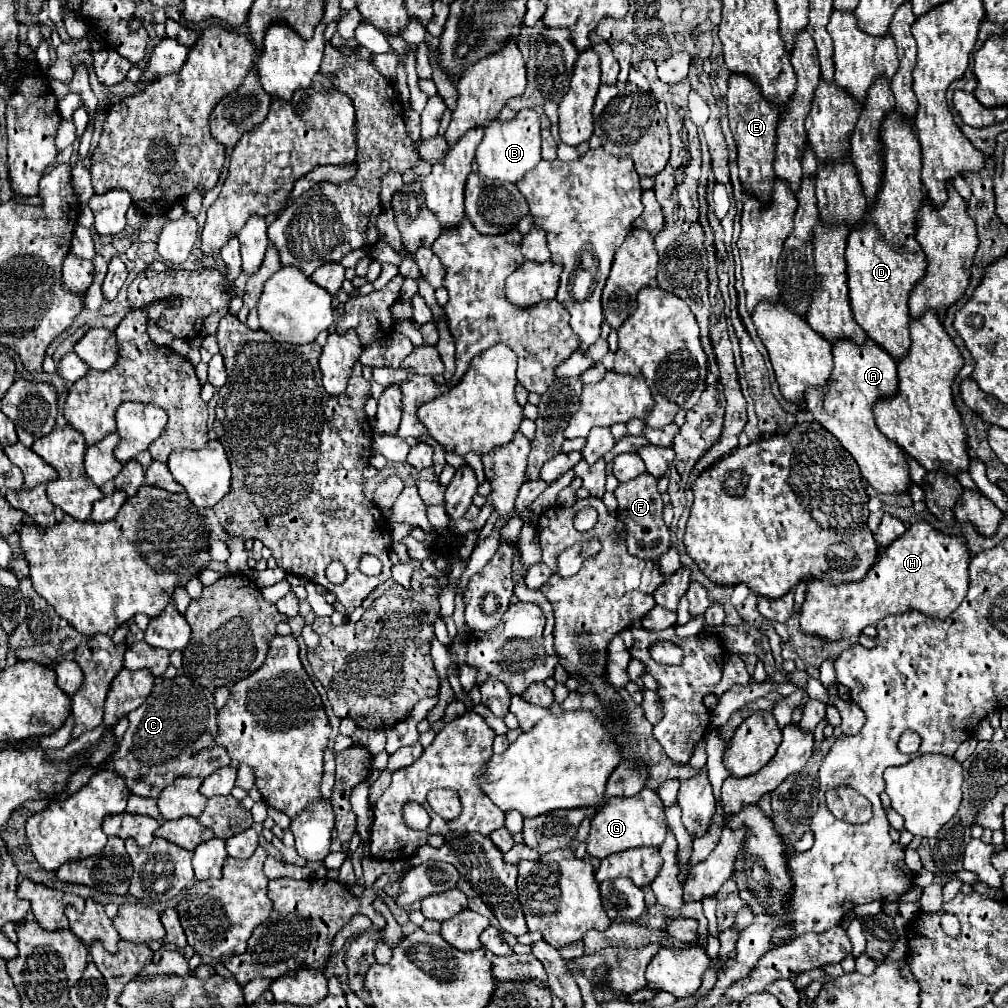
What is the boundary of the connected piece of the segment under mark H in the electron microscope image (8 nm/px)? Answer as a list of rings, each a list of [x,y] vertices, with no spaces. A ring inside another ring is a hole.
[[[917,522],[883,552],[881,560],[859,584],[827,586],[819,580],[811,580],[799,614],[801,632],[823,642],[839,642],[859,636],[865,626],[877,624],[889,614],[917,610],[933,620],[943,620],[967,594],[967,566],[969,556],[963,538],[941,534],[927,522]]]

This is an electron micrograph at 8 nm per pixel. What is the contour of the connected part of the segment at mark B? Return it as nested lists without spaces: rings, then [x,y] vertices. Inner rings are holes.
[[[521,110],[517,112],[515,120],[511,122],[493,122],[493,126],[487,126],[485,136],[477,148],[475,156],[479,164],[479,174],[491,180],[501,182],[519,182],[529,170],[533,170],[541,162],[541,128],[539,128],[539,116],[535,110]]]

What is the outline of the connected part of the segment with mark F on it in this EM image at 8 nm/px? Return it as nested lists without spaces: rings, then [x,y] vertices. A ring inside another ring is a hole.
[[[641,474],[639,478],[619,484],[615,490],[617,502],[619,502],[619,518],[627,524],[627,546],[629,554],[637,558],[659,558],[663,552],[671,548],[671,534],[669,528],[663,522],[663,500],[657,490],[657,480],[651,474]]]

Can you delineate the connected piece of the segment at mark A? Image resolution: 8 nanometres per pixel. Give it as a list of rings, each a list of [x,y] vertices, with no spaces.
[[[867,340],[865,346],[855,346],[853,342],[837,342],[833,346],[833,362],[835,370],[831,374],[831,382],[823,386],[823,390],[807,392],[807,412],[825,430],[839,440],[841,446],[853,456],[853,460],[861,468],[861,476],[881,494],[905,494],[909,492],[909,464],[905,460],[903,450],[885,438],[873,418],[873,404],[881,398],[889,398],[897,392],[897,364],[895,360],[875,342]]]

